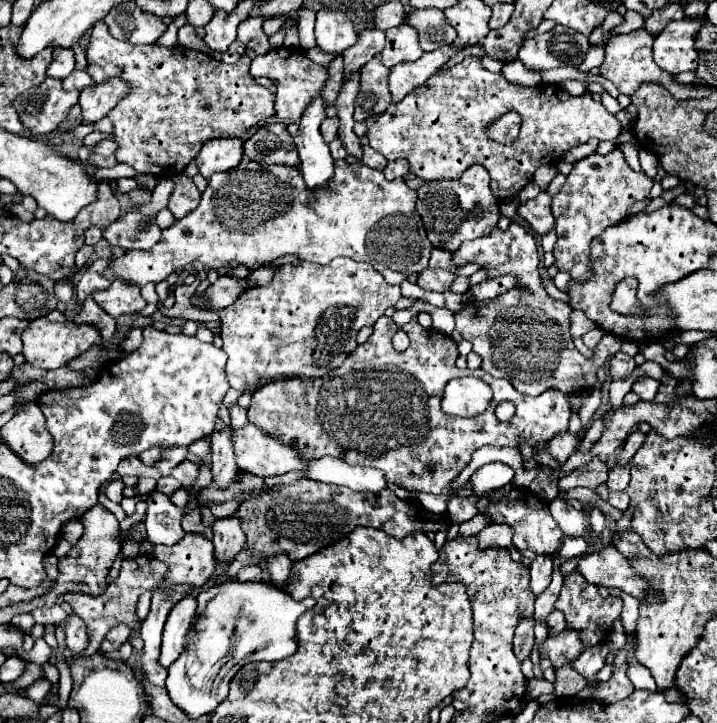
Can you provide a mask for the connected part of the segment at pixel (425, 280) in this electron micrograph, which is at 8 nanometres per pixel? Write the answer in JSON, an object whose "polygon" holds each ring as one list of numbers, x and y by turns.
{"polygon":[[427,267,423,273,419,273,417,277,417,285,429,291,447,291,451,281,455,279,455,275,449,269,431,269]]}

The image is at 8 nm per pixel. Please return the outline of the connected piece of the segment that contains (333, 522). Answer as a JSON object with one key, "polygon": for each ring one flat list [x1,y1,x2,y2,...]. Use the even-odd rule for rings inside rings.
{"polygon":[[327,485,327,513,317,513,315,509,299,513,283,513,267,509,265,505,261,505,261,497,255,497,241,503,239,517,241,517,241,529,247,535,247,547,239,551,237,557,225,567,225,575,229,579,233,579,241,567,255,565,263,557,273,557,277,553,285,553,291,561,305,559,311,553,339,541,343,535,351,533,357,525,383,529,385,533,397,539,403,539,413,531,427,533,441,529,441,525,435,523,435,515,429,515,417,501,401,501,391,489,383,489,379,493,363,493,339,485]]}

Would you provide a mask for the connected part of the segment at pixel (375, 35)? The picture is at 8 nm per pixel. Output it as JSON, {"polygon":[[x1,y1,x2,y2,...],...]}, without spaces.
{"polygon":[[361,29,357,33,357,43,351,45,351,49,347,49,343,53,343,61,345,61,345,73,351,75,355,69,361,69,375,53,381,53,385,45,385,33,379,29]]}

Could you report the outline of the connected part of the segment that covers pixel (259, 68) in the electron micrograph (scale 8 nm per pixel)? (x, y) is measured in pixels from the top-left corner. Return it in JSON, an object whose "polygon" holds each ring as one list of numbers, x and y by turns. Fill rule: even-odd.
{"polygon":[[277,47,269,49,267,55,257,55,251,61,251,75,253,77,267,77,275,81,275,117,277,121,291,121,297,123,301,113,305,111,311,97,321,91,323,81,327,79,327,69,313,63,301,47]]}

